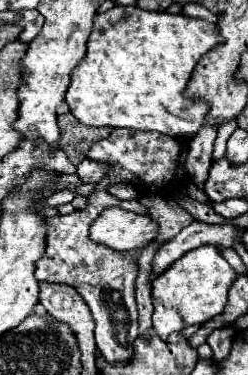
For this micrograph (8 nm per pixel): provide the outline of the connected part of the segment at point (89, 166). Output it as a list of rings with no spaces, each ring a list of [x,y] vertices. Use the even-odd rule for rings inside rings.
[[[83,159],[77,165],[77,175],[85,181],[85,183],[99,183],[105,175],[107,175],[107,163],[101,161],[93,161],[93,159]]]

